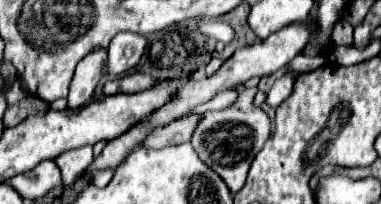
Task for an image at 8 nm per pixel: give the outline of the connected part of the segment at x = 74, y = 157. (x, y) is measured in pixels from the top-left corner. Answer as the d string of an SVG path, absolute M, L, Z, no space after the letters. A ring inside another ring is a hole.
M87 145L87 147L65 151L55 159L55 163L61 171L63 185L73 185L79 177L87 173L87 167L93 163L93 147Z

